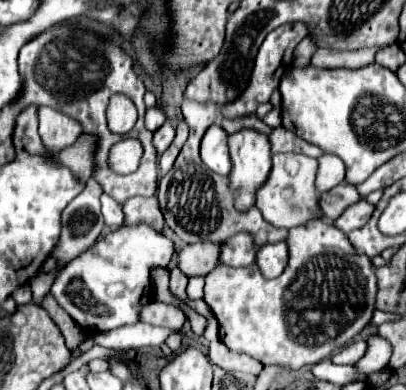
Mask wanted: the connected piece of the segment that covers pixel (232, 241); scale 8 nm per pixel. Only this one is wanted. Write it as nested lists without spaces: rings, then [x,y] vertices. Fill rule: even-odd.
[[[239,232],[221,244],[221,264],[227,266],[251,266],[255,262],[255,246],[251,236]]]

